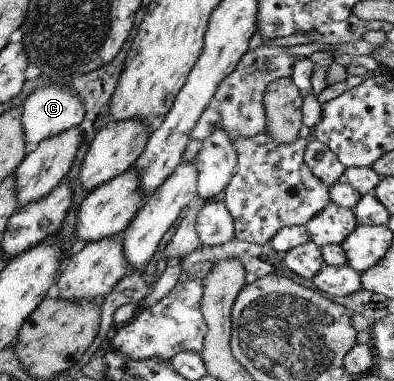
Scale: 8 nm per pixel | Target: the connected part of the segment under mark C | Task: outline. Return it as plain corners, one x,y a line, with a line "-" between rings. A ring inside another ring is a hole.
49,84
46,86
35,88
26,98
23,100
21,119
22,132
24,132
24,142
27,147
32,149
46,140
46,138
52,138
68,128
74,128
79,126
84,118
84,106
80,102
80,96
68,88
67,85

